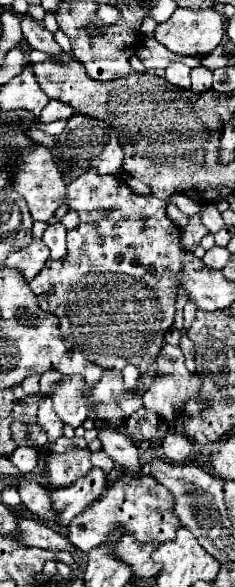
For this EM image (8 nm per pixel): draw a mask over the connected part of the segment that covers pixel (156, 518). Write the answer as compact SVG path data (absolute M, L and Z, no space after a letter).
M125 474L121 480L111 484L105 494L89 510L83 510L73 522L69 522L65 536L73 546L77 546L83 552L89 552L91 548L105 542L113 530L123 528L123 536L135 536L137 542L149 544L149 542L169 542L175 538L175 532L181 528L179 518L173 512L175 500L173 494L159 482L155 482L151 476L129 476Z

